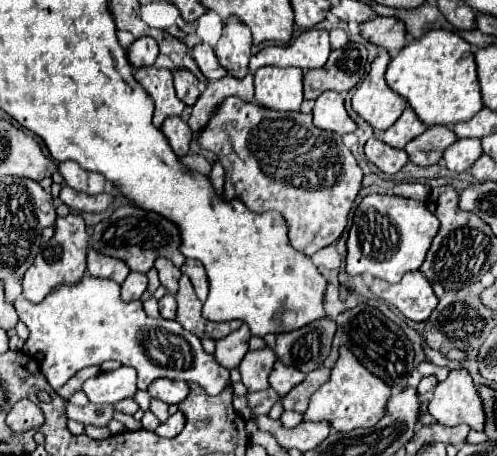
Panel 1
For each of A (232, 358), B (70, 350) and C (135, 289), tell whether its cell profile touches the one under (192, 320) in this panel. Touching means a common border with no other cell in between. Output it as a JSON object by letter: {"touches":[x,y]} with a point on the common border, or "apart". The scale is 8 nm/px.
{"A":{"touches":[229,333]},"B":{"touches":[187,330]},"C":"apart"}

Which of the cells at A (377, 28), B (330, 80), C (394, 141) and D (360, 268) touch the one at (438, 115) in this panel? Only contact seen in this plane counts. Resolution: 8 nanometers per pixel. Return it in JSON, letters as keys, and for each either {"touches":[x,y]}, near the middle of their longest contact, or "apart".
{"A":{"touches":[399,49]},"B":"apart","C":{"touches":[416,116]},"D":"apart"}

